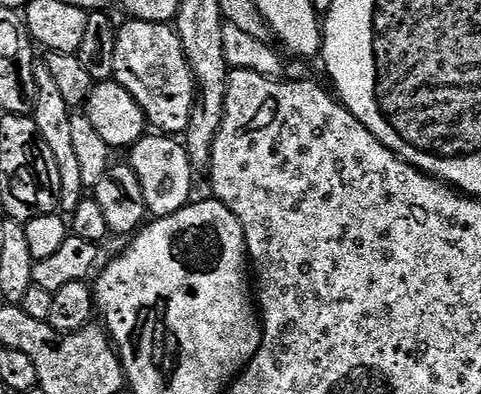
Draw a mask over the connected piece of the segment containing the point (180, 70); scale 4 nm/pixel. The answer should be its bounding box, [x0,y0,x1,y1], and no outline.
[114,18,196,137]

